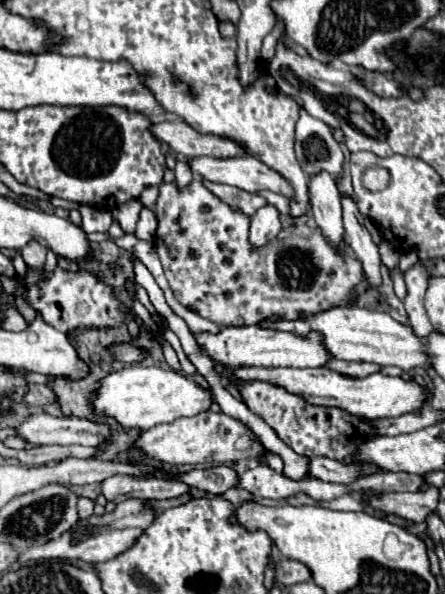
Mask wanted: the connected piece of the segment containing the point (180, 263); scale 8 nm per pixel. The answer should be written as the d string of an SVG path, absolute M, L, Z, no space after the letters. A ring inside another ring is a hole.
M192 180L184 190L176 190L176 182L162 182L160 194L154 206L158 218L156 252L164 266L166 280L176 300L200 314L202 318L222 326L252 326L264 322L264 318L300 318L300 314L318 314L328 306L354 306L358 298L358 286L364 282L364 270L360 260L348 252L346 238L340 244L330 244L318 226L292 224L280 230L280 240L272 240L262 248L252 248L248 242L250 218L224 206L200 180Z

